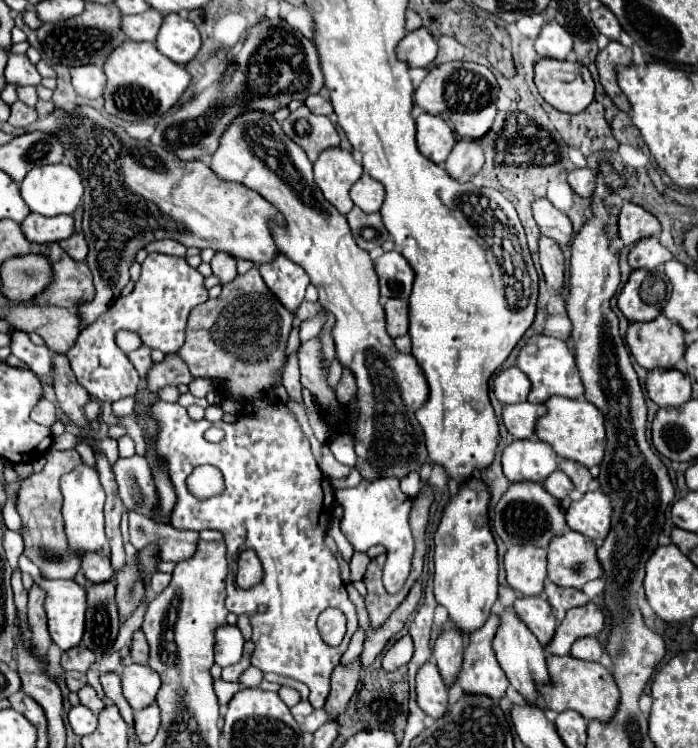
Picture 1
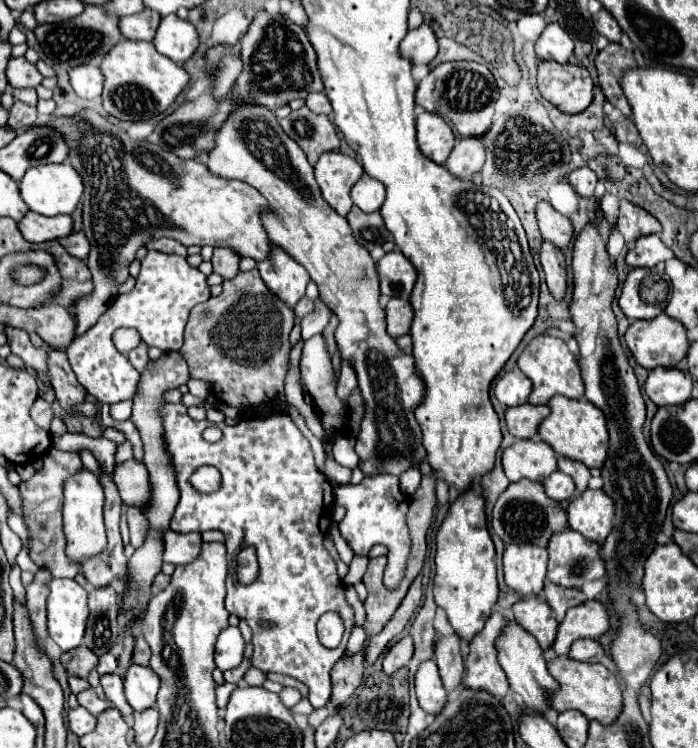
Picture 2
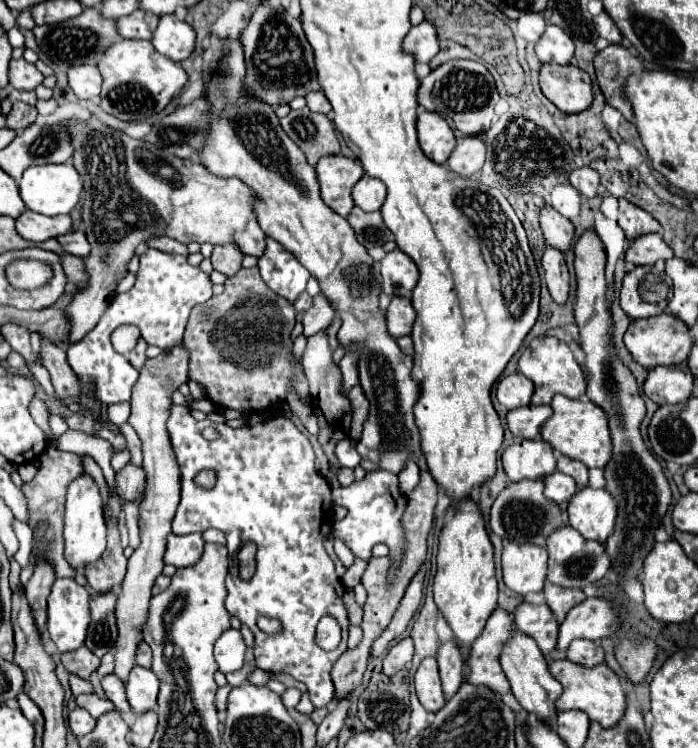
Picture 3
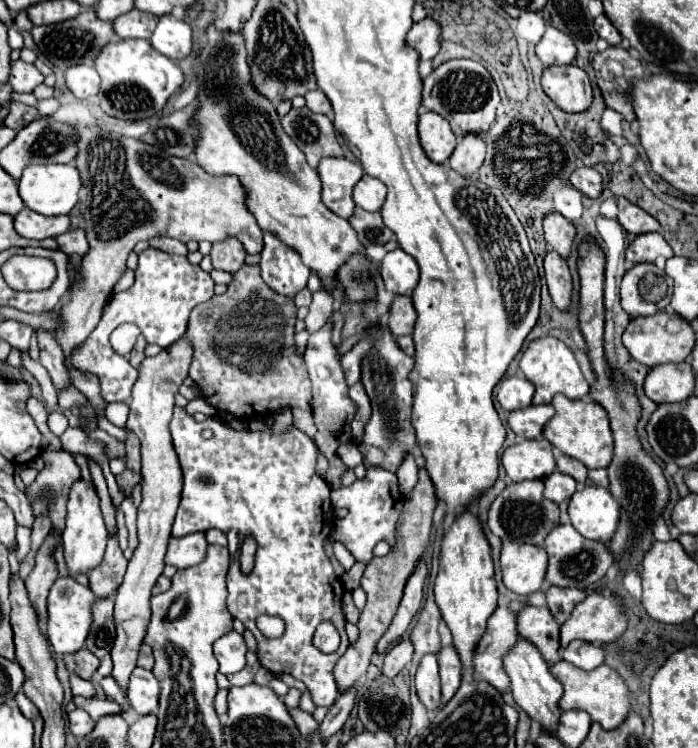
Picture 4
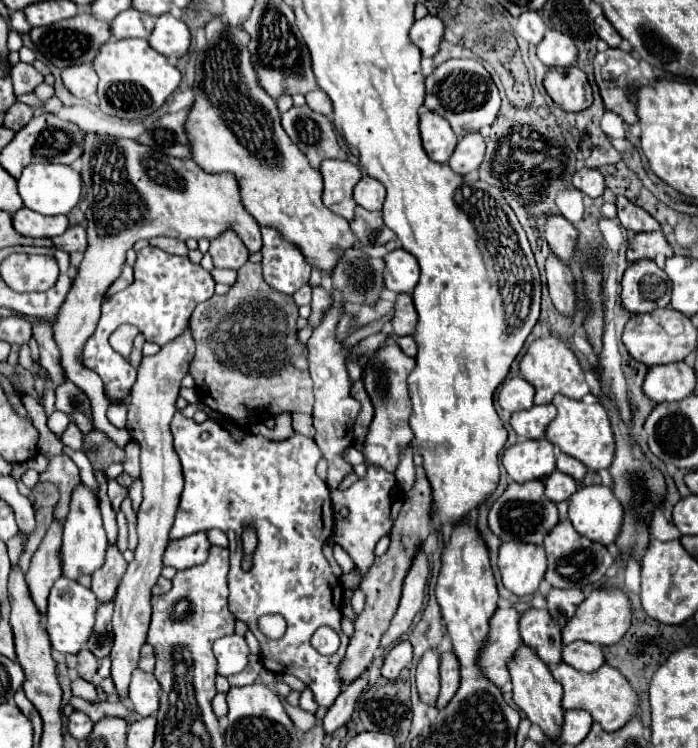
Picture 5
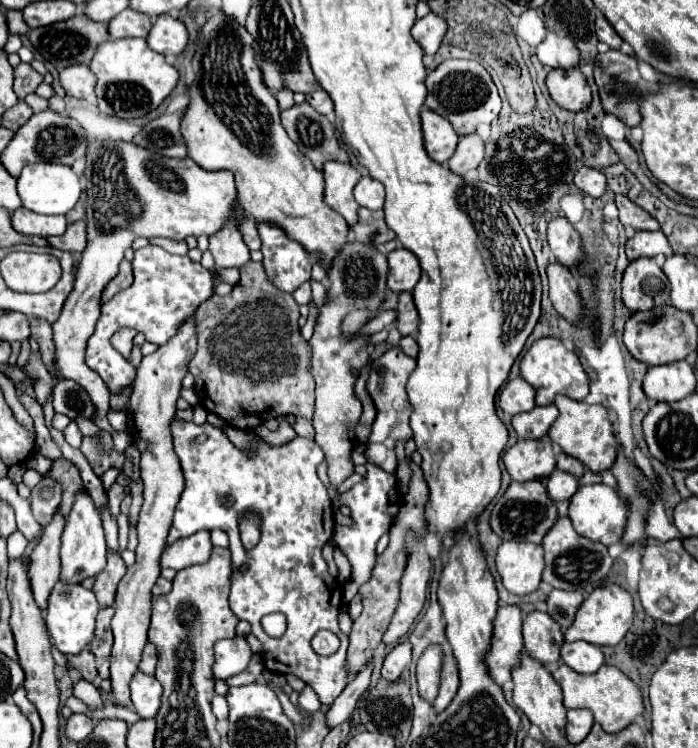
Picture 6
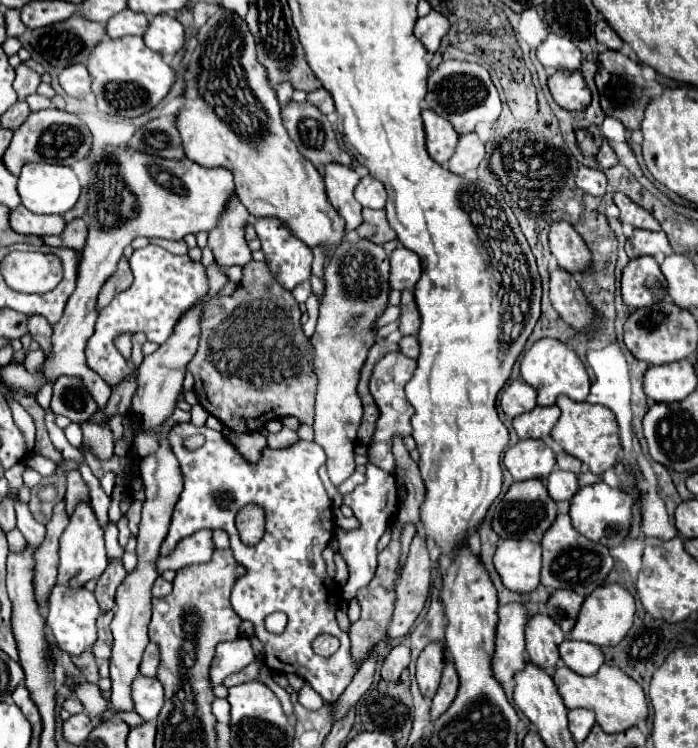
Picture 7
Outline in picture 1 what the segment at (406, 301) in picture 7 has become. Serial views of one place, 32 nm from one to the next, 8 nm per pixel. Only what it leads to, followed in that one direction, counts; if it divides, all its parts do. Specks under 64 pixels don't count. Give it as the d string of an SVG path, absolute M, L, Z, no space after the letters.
M392 298L386 302L384 310L386 310L386 332L392 338L404 336L408 332L408 320L410 320L408 302L400 298Z

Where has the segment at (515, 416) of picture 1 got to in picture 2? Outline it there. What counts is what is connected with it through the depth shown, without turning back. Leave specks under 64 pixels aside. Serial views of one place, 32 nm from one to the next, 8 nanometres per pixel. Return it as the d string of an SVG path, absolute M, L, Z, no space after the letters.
M522 404L506 408L506 426L516 438L534 438L538 434L540 422L550 414L548 406Z

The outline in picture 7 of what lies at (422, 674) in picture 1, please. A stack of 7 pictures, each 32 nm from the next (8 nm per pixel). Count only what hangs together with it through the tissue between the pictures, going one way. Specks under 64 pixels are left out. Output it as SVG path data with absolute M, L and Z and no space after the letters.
M434 640L432 644L428 644L428 648L424 648L424 652L418 656L416 662L416 680L424 696L432 698L436 694L442 670L444 670L444 640Z

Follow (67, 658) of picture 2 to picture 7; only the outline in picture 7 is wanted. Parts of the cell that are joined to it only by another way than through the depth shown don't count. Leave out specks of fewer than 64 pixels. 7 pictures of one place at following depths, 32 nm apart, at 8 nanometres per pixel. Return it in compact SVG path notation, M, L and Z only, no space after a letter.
M84 650L80 656L72 656L72 662L78 666L78 670L86 676L88 682L98 682L100 676L98 676L98 666L96 666L96 658L90 650Z

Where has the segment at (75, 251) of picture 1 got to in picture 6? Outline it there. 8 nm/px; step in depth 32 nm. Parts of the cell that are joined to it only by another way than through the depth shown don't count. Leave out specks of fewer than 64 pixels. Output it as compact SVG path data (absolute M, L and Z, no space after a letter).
M82 220L68 224L66 232L60 236L46 238L50 246L56 246L60 250L70 250L70 252L82 252L86 246L86 224Z

